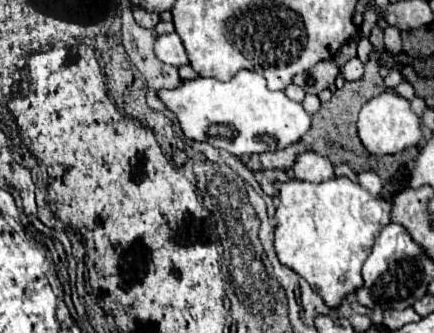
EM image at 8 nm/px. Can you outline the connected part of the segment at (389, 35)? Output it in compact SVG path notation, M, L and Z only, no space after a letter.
M386 28L384 30L384 44L386 44L386 50L390 54L398 54L402 50L402 42L400 42L400 34L396 28Z

